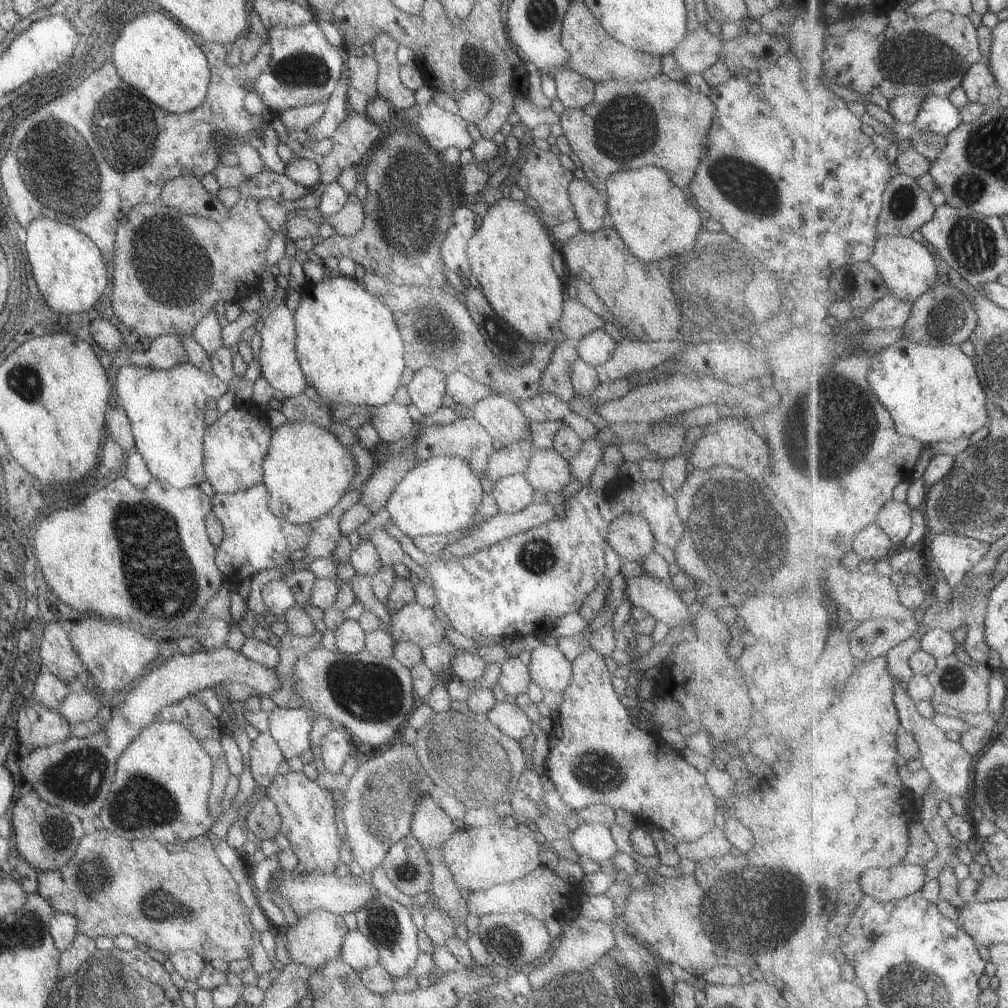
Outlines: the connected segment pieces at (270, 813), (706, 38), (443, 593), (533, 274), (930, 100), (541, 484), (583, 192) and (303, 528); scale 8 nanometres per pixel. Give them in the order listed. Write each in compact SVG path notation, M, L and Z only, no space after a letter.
M267 796L259 799L246 814L247 828L255 839L269 838L279 833L281 819L273 801Z
M705 27L687 31L672 50L674 61L682 71L700 73L719 62L722 38L710 33Z
M628 477L623 478L620 493L607 494L607 499L603 493L597 494L589 484L581 485L579 490L566 500L563 518L553 516L529 530L502 538L492 545L473 551L458 561L445 559L440 552L426 555L412 543L411 537L403 533L395 538L403 554L416 561L429 574L438 607L447 616L447 622L453 631L465 638L483 642L491 636L514 638L525 637L526 634L540 636L550 628L558 616L577 613L587 595L600 584L605 570L603 549L608 545L606 532L609 523L621 513L639 515L648 524L654 542L670 549L679 542L684 531L676 513L673 497L665 493L658 481L642 478L639 482L634 482Z
M503 197L493 206L481 205L478 209L481 225L467 241L466 255L470 272L479 282L479 290L493 309L513 330L516 330L529 344L563 341L565 337L556 325L561 318L563 288L560 278L551 267L551 253L554 242L551 234L541 226L541 218L523 202Z
M939 95L923 96L920 111L913 123L923 132L951 134L961 123L959 109L953 106L949 98Z
M533 449L523 473L532 490L561 492L570 478L568 461L561 458L553 449Z
M573 179L568 184L574 218L584 233L594 233L603 227L603 216L606 214L606 200L603 193L595 190L584 179Z
M261 483L231 494L214 492L209 498L211 512L220 520L223 529L222 539L215 549L214 563L224 580L243 580L259 570L282 567L289 554L304 549L309 540L309 523L294 525L269 512L266 490Z

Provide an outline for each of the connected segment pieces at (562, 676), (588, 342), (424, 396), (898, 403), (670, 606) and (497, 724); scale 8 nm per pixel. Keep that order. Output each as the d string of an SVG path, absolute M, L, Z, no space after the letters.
M541 642L530 652L528 673L541 691L560 693L569 684L571 667L557 647Z
M597 329L583 335L575 343L575 348L579 359L589 366L596 367L609 360L616 344L603 329Z
M421 367L414 371L406 386L410 403L421 412L428 415L435 412L443 402L444 374L431 367Z
M902 342L887 347L874 358L869 380L879 400L892 414L897 431L903 436L920 440L923 444L968 439L973 436L973 432L981 430L990 422L988 394L980 381L974 359L969 358L959 345L934 347Z
M647 574L626 578L622 592L632 607L643 609L655 622L663 622L668 628L689 620L687 605L666 581Z
M496 701L486 712L486 717L486 720L498 731L515 739L517 742L530 734L531 721L527 718L524 710L521 710L515 703Z

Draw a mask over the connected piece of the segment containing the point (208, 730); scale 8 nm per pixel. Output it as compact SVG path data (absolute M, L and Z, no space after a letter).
M189 695L161 708L155 721L171 721L182 724L198 741L221 738L222 722L211 715L200 702L198 695Z

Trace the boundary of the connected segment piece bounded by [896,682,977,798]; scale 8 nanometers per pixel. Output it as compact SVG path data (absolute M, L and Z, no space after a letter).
M896 682L896 705L899 709L902 727L911 733L919 744L919 758L923 766L930 772L932 780L947 796L970 797L975 781L976 765L973 766L973 762L977 762L977 758L967 752L960 741L951 741L947 738L945 731L935 722L921 716L915 703L916 701L910 697L907 690Z

